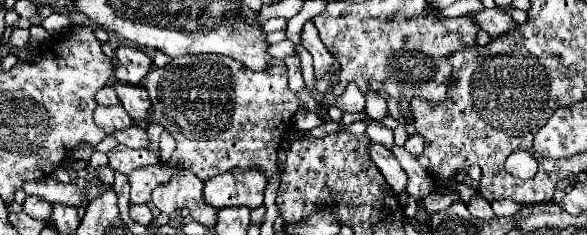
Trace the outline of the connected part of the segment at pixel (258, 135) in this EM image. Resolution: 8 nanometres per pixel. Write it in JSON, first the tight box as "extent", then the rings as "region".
{"extent":[128,54,320,204],"region":[[[192,54],[192,56],[178,56],[164,68],[152,68],[150,74],[144,78],[144,88],[150,94],[152,108],[144,120],[134,120],[132,124],[138,128],[148,130],[148,124],[158,122],[170,136],[176,140],[176,152],[170,162],[158,163],[137,168],[128,175],[130,180],[130,202],[132,204],[146,204],[150,200],[152,190],[158,184],[166,184],[170,180],[167,171],[186,169],[194,172],[200,180],[210,180],[216,174],[230,172],[234,168],[256,168],[268,180],[278,174],[276,168],[276,152],[284,140],[284,136],[292,130],[292,116],[298,108],[306,108],[310,112],[320,114],[318,102],[308,94],[294,94],[288,88],[288,76],[284,62],[276,60],[270,70],[254,72],[240,62],[220,56],[220,54]]]}

